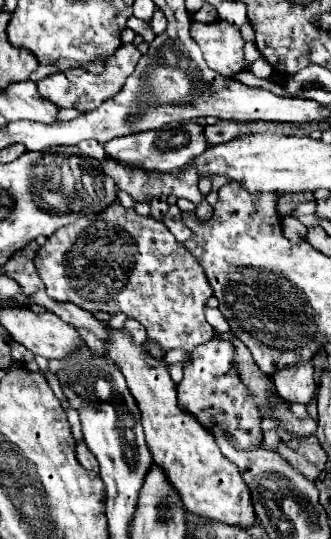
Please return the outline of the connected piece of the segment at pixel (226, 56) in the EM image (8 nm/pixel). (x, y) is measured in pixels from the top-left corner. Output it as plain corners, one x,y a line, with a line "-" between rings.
216,20
212,24
192,22
190,32
212,70
222,76
232,76
244,68
244,40
238,26
226,20

